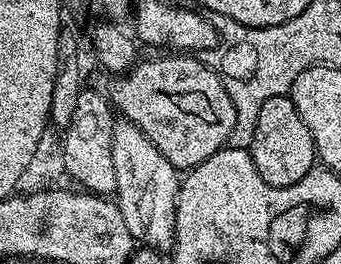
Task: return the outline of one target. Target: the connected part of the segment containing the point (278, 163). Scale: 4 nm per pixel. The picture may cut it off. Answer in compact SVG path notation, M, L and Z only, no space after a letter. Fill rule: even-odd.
M292 96L272 97L259 107L259 119L255 123L253 142L247 146L253 156L255 167L271 187L287 187L291 183L299 183L307 171L315 168L315 150L311 131L307 131L307 123L295 111Z

